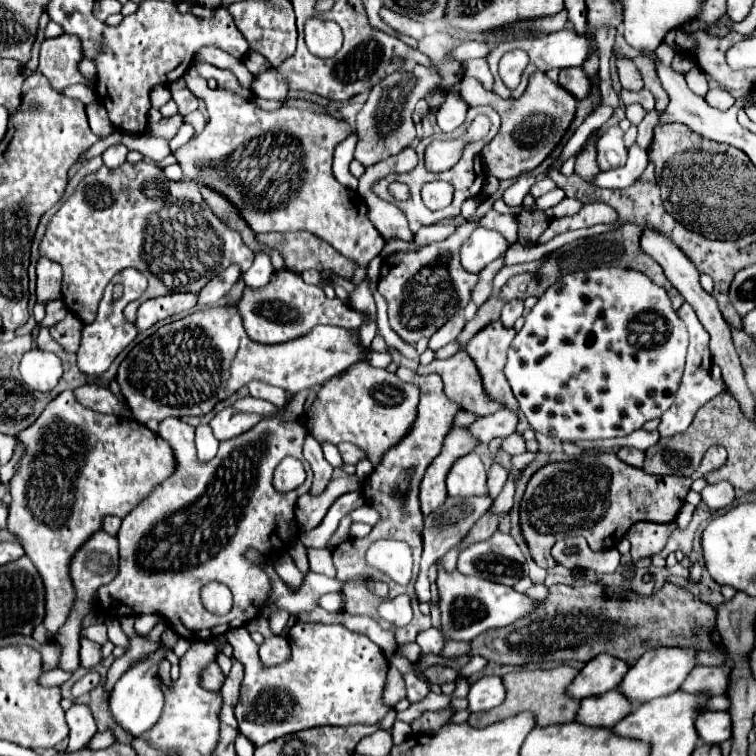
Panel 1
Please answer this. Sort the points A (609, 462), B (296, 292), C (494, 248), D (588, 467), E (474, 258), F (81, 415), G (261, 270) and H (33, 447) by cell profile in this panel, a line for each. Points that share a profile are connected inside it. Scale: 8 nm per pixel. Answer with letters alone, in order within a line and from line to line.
A D
B
C E
F H
G

